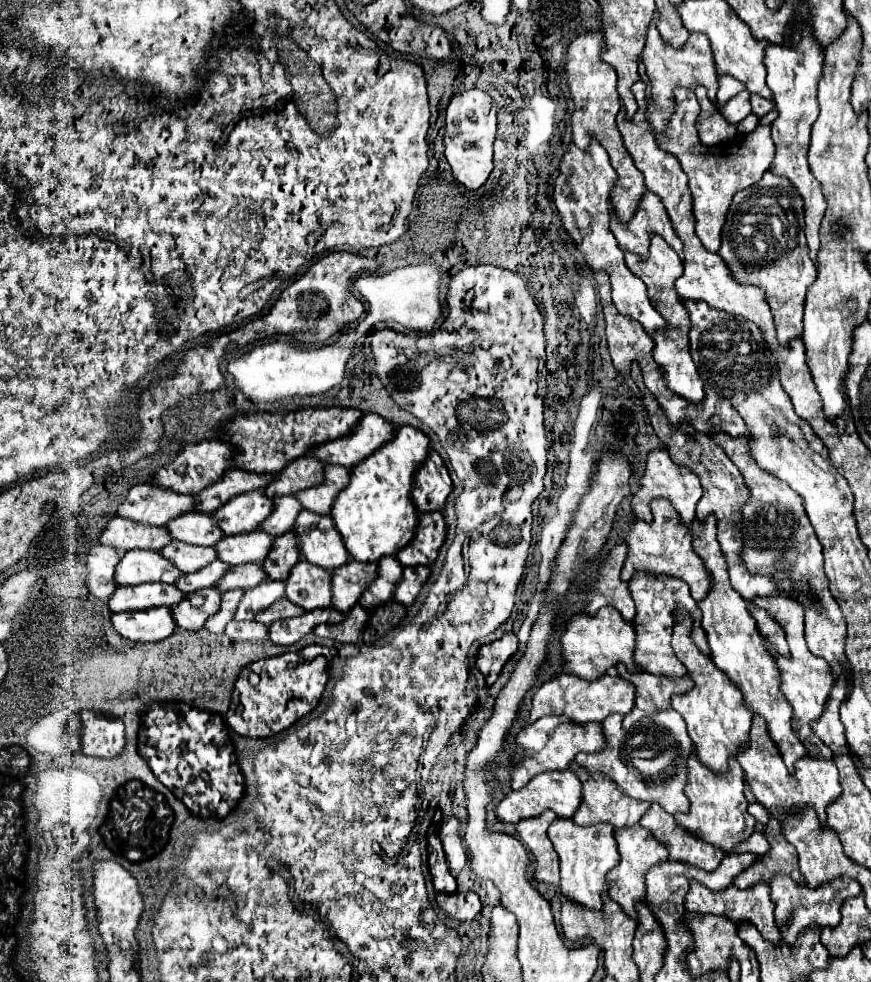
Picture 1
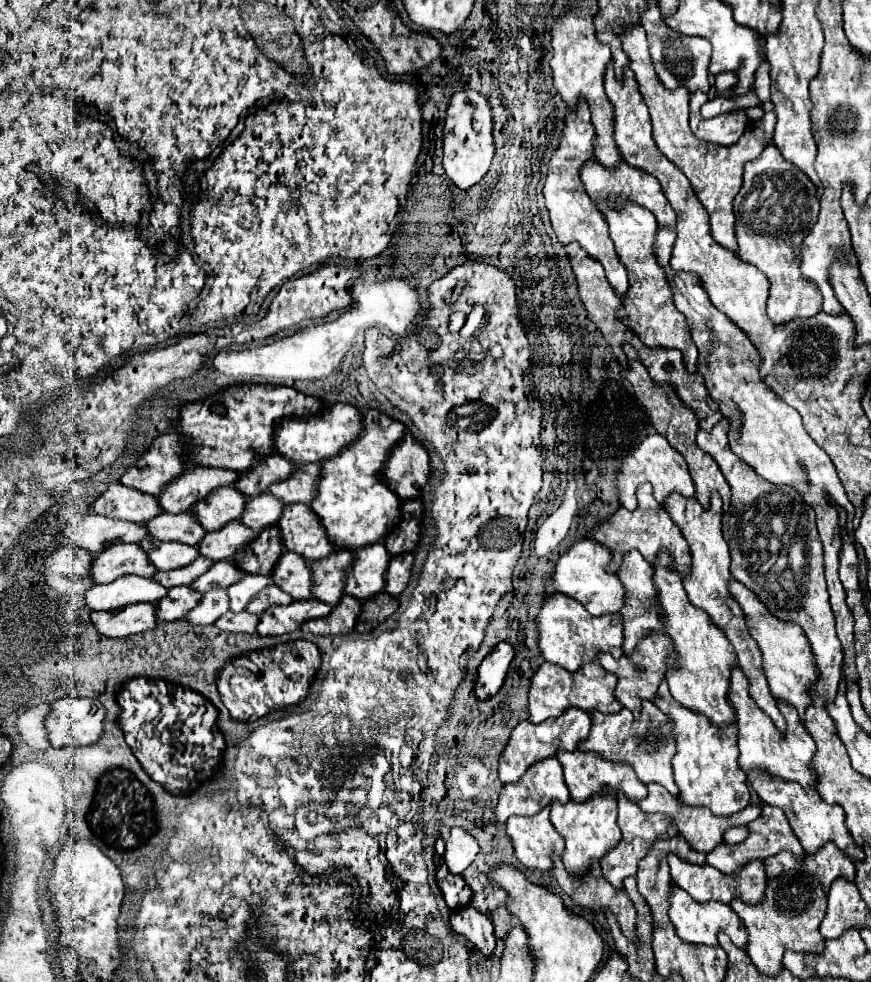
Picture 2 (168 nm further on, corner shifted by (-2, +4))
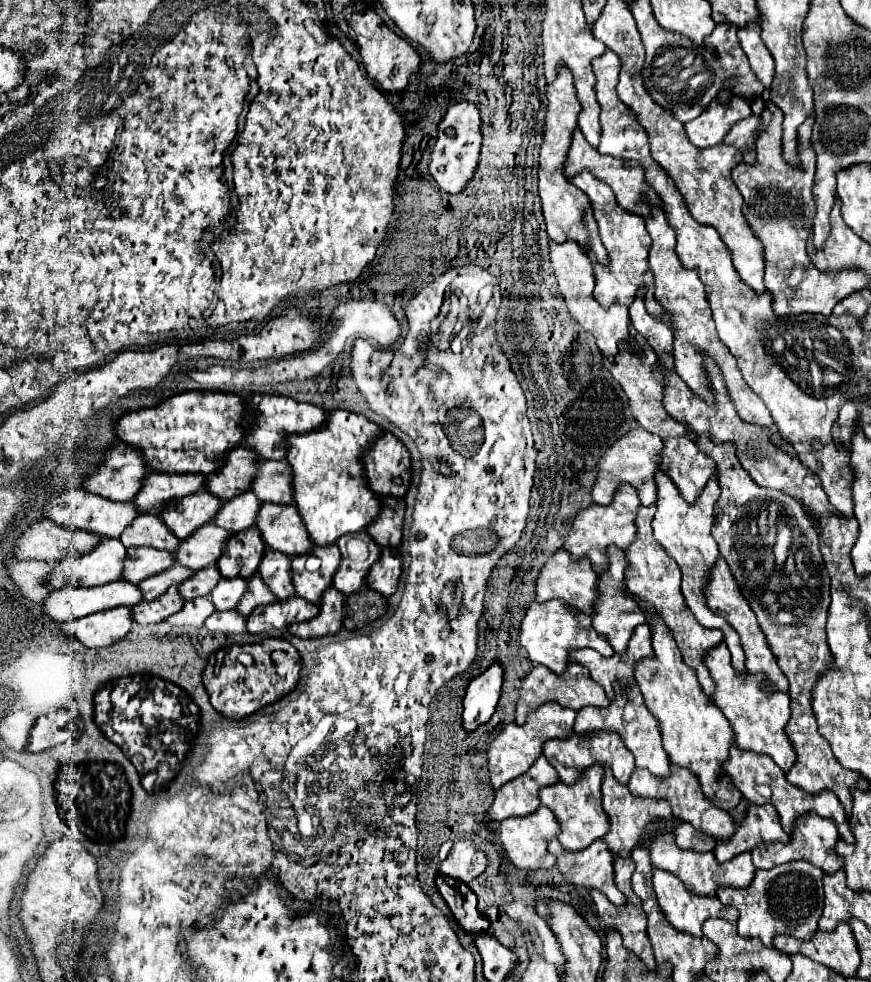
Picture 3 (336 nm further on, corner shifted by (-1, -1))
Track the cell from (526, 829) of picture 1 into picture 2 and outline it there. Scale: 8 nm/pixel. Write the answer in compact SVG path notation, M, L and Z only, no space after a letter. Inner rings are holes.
M549 805L533 817L509 817L505 825L515 855L525 867L551 869L551 857L563 853L563 837L549 821Z

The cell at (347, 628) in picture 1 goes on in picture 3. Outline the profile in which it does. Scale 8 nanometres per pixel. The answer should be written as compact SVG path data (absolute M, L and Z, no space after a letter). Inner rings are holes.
M328 588L322 596L320 614L308 622L292 624L290 632L300 638L320 638L336 634L342 628L342 614L344 614L344 594L340 594L336 588Z

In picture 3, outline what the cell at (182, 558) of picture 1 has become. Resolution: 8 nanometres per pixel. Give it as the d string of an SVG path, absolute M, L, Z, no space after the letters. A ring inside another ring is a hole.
M132 546L128 548L122 578L132 584L140 584L142 580L154 574L160 574L174 564L176 564L176 558L164 550L156 550L148 546Z

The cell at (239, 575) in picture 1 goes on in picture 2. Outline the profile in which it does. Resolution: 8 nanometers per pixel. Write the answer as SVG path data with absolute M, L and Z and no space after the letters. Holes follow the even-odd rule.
M225 559L213 563L213 567L191 585L191 589L199 589L199 593L207 593L211 589L225 589L227 585L233 585L233 581L241 577L243 573L237 569L237 565L233 565L231 559Z

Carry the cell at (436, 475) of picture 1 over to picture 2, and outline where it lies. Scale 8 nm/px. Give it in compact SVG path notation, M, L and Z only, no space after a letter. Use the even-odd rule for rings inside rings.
M411 433L391 449L389 459L385 459L383 473L387 477L389 489L401 499L415 499L421 493L421 487L429 481L429 455L415 441Z

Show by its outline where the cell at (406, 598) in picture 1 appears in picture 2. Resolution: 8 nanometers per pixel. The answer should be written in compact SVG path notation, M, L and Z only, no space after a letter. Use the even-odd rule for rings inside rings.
M395 555L389 561L387 575L385 575L385 591L393 597L399 597L399 593L407 587L409 577L411 577L411 565L413 565L413 555Z

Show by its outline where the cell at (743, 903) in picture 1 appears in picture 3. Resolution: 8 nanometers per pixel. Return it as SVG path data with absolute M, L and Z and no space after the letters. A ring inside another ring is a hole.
M662 834L658 836L652 846L650 846L650 854L652 854L652 862L656 868L662 868L674 876L678 876L684 886L698 896L716 896L718 888L748 888L752 884L752 878L756 874L756 866L752 864L752 856L750 854L738 854L736 858L732 858L732 862L726 864L718 864L712 852L706 854L698 854L692 850L680 850L672 838L672 834Z

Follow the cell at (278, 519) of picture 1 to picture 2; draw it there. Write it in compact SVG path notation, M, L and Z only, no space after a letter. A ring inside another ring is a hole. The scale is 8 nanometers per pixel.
M269 491L261 493L261 497L249 497L245 503L245 513L241 515L241 523L259 533L261 529L277 523L283 507L285 503L273 497Z

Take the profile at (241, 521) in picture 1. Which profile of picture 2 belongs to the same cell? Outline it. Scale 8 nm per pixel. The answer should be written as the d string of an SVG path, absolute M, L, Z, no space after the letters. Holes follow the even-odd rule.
M221 487L209 493L205 501L197 501L191 509L191 515L205 531L217 531L225 523L241 517L245 501L245 495L241 495L235 487Z

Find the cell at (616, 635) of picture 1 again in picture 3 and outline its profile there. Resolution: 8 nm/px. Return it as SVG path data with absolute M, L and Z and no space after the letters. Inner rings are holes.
M548 600L548 602L532 602L522 624L520 624L520 644L526 648L528 658L534 664L544 664L554 674L564 674L570 664L570 650L580 648L594 648L602 656L610 658L614 654L608 638L598 634L592 626L592 616L576 610L574 606L562 600Z

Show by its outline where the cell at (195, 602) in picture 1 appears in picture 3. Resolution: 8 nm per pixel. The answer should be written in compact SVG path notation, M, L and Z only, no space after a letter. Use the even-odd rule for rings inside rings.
M170 586L160 598L152 602L140 602L132 608L136 622L140 624L158 624L168 616L176 614L184 606L184 598L180 596L176 586Z

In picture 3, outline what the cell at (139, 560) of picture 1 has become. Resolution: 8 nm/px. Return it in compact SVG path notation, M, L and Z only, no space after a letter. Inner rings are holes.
M102 538L102 542L82 558L64 558L54 566L52 578L48 580L52 588L74 586L102 586L122 578L126 560L126 548L116 538Z

